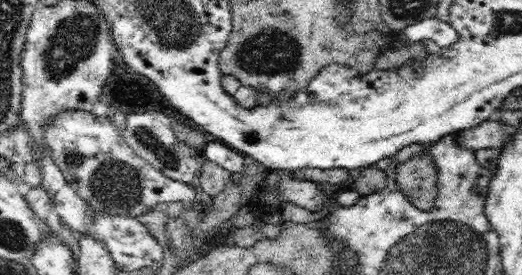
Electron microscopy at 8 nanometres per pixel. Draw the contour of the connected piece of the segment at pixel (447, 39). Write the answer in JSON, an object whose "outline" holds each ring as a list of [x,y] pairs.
{"outline":[[[428,18],[416,24],[411,24],[403,30],[407,41],[413,43],[423,39],[432,39],[437,45],[448,48],[459,37],[458,31],[448,22],[438,18]]]}

